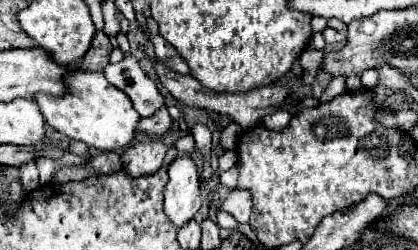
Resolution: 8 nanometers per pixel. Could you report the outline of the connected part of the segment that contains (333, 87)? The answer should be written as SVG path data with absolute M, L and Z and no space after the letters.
M342 76L333 77L328 84L326 90L320 98L321 103L332 100L338 95L341 95L346 91L346 78Z

